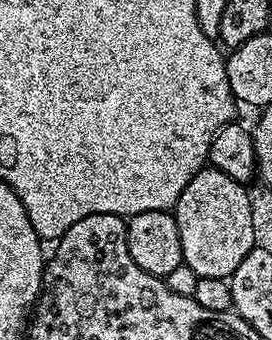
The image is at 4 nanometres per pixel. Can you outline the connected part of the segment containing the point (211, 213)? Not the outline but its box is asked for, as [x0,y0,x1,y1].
[173,167,256,279]

